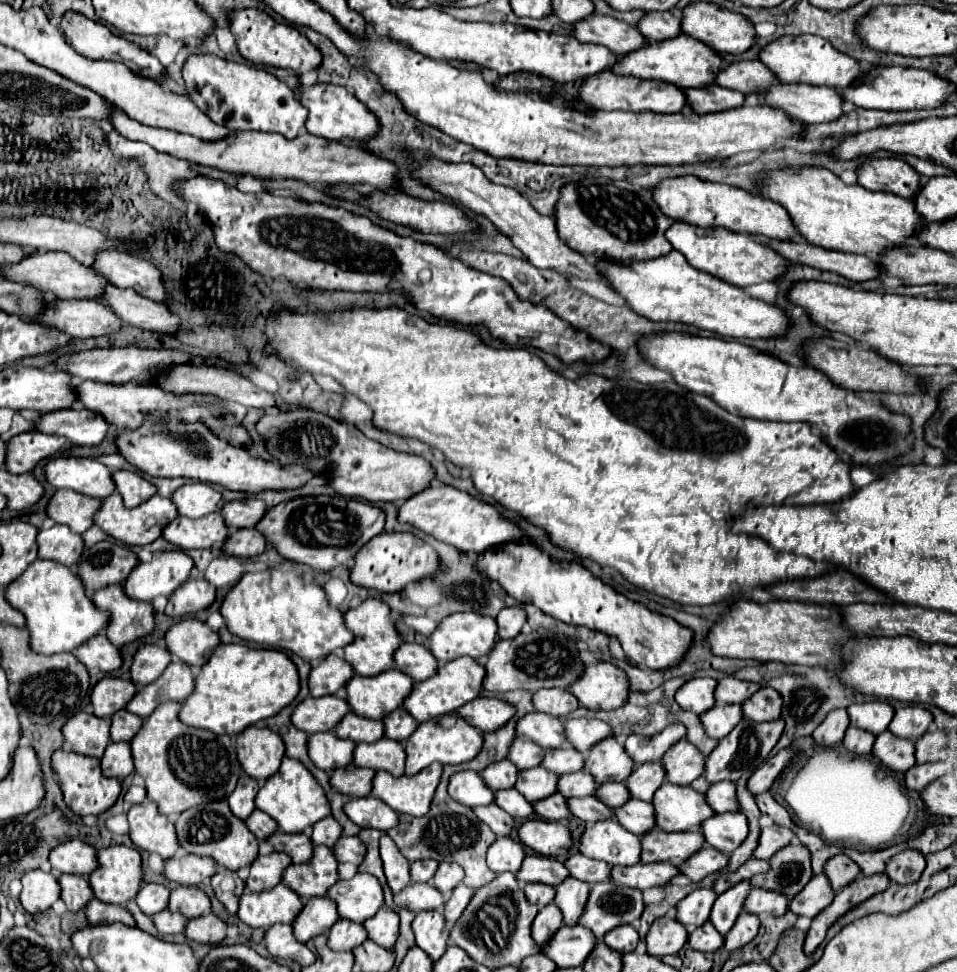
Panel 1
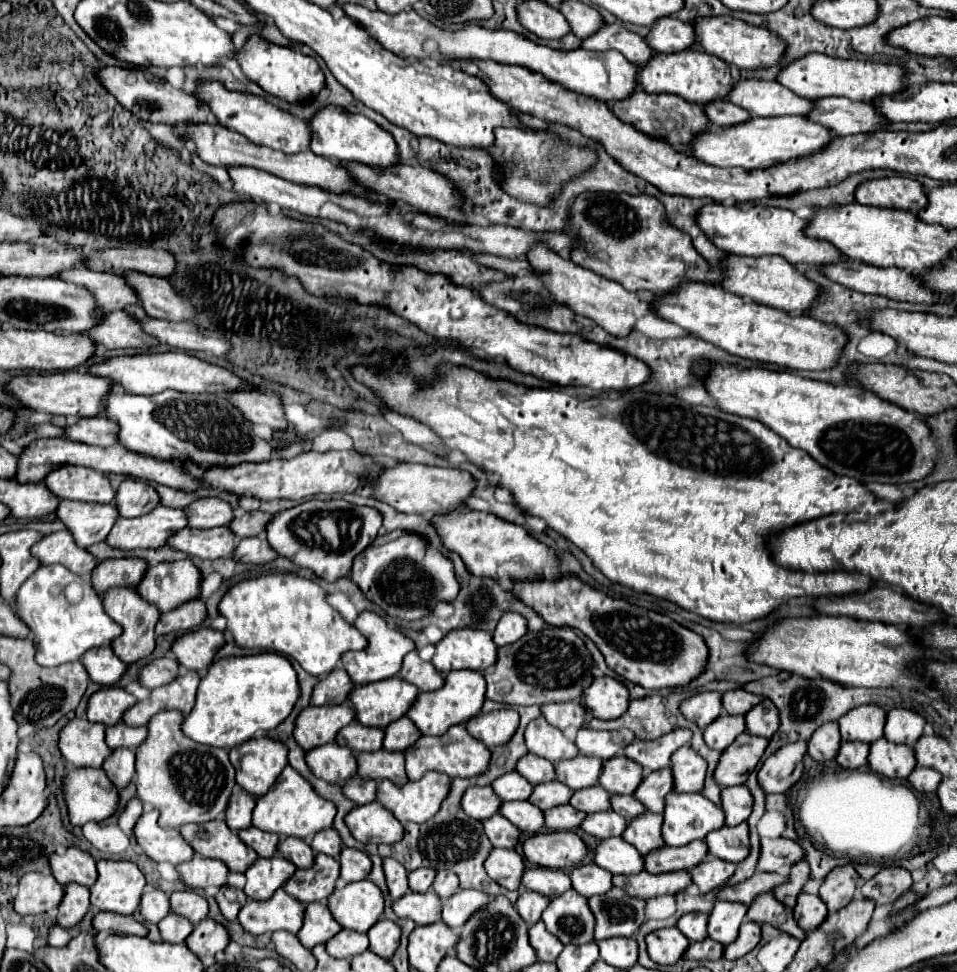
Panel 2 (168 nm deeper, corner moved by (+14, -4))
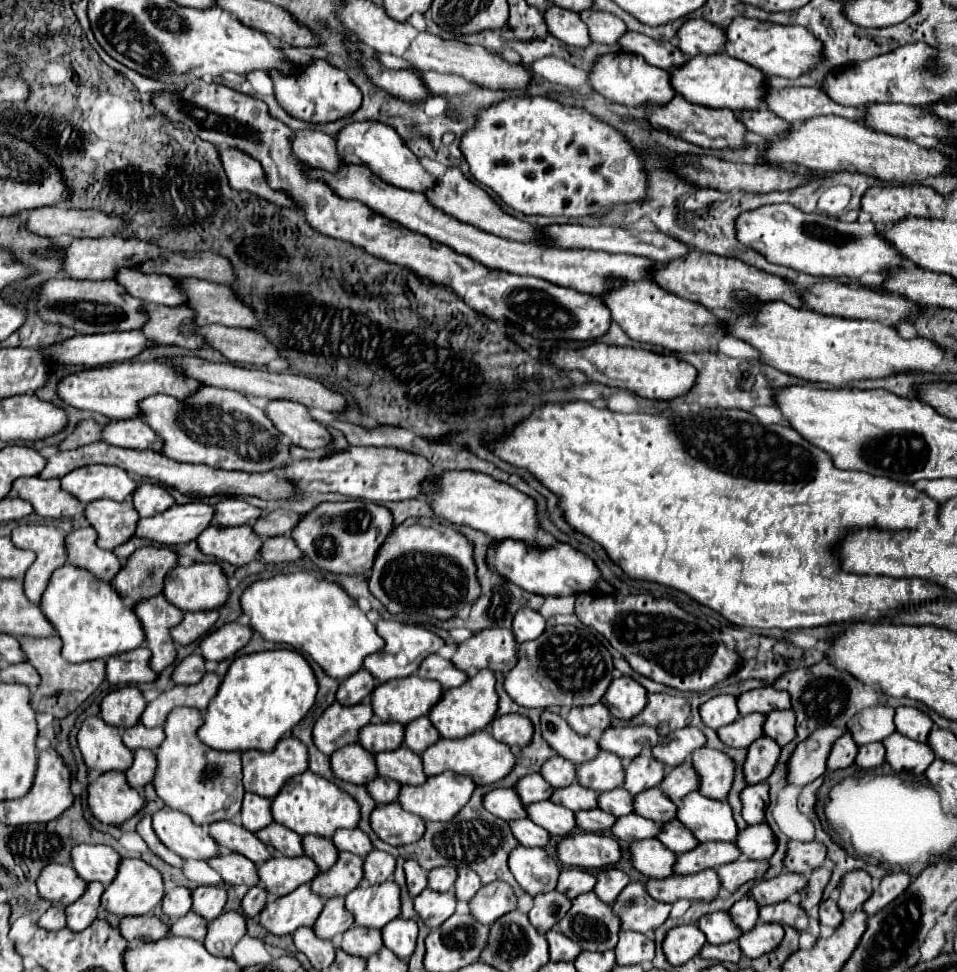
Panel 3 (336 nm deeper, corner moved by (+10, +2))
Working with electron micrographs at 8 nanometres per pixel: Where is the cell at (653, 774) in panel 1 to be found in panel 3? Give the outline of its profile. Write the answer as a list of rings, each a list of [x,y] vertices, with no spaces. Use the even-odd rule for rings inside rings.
[[[684,761],[682,765],[678,765],[666,773],[666,777],[662,779],[662,783],[658,787],[662,793],[666,793],[666,797],[670,797],[674,803],[678,803],[686,793],[698,789],[698,775],[692,769],[690,761]]]

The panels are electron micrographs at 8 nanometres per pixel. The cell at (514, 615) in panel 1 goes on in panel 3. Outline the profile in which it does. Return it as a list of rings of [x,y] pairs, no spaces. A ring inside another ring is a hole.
[[[522,607],[522,609],[514,615],[512,633],[514,633],[514,639],[516,639],[518,643],[530,641],[530,639],[534,639],[534,637],[540,637],[544,629],[546,629],[546,619],[544,619],[538,611],[534,611],[534,609]]]

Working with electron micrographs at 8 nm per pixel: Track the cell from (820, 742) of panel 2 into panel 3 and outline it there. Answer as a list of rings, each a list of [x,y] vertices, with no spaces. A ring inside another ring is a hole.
[[[844,733],[840,735],[832,749],[830,749],[830,755],[828,755],[828,767],[830,769],[844,769],[848,765],[854,763],[856,759],[856,753],[858,753],[858,745],[854,743],[854,739],[850,737],[850,733]]]

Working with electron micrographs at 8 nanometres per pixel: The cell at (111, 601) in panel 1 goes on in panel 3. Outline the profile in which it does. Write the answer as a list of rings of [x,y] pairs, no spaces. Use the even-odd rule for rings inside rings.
[[[162,593],[142,599],[134,605],[134,613],[138,615],[144,633],[146,633],[146,647],[152,651],[150,667],[160,673],[164,667],[168,667],[176,659],[176,647],[168,633],[172,625],[178,625],[182,619],[182,611],[168,603]]]

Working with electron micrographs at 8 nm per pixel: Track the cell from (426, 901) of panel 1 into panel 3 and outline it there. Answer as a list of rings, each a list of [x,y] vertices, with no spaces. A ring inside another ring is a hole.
[[[426,887],[418,897],[414,897],[414,911],[430,929],[442,925],[454,913],[454,907],[456,907],[456,897],[452,891],[438,893]]]

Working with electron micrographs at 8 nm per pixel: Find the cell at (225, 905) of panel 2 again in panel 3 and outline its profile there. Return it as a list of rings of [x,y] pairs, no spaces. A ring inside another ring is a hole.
[[[262,885],[250,887],[248,893],[242,897],[242,911],[248,917],[256,917],[262,911],[264,903],[266,903],[266,891],[262,889]]]

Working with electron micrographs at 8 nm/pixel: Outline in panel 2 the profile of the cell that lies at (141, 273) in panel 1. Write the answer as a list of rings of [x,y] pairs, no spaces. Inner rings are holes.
[[[130,271],[130,275],[124,275],[124,277],[142,299],[144,311],[150,317],[166,319],[166,321],[194,321],[196,319],[196,307],[190,303],[190,299],[182,299],[182,295],[174,291],[168,279],[148,277],[138,271]]]

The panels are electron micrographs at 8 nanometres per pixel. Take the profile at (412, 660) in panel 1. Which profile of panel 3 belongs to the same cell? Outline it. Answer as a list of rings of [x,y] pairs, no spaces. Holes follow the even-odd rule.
[[[428,655],[420,667],[418,667],[418,677],[422,679],[434,679],[438,681],[444,689],[452,689],[462,685],[468,679],[468,673],[456,669],[448,659],[442,659],[438,655]]]

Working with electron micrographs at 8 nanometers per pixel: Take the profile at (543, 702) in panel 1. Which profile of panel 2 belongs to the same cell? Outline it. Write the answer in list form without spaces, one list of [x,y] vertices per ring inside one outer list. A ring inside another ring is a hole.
[[[570,701],[570,703],[550,703],[542,707],[542,715],[546,717],[546,721],[558,729],[568,729],[568,727],[576,727],[582,729],[586,727],[586,707],[578,701]]]

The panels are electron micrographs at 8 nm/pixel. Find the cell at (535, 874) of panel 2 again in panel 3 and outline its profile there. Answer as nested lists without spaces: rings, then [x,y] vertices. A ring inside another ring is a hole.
[[[562,869],[558,877],[556,891],[568,893],[568,899],[574,899],[578,893],[588,893],[594,887],[594,873],[586,869]]]

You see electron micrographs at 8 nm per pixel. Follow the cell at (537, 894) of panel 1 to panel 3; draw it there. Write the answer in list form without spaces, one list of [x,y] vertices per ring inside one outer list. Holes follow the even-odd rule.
[[[558,891],[538,893],[534,897],[534,907],[528,913],[530,923],[536,927],[538,933],[546,933],[558,923],[558,917],[564,917],[570,909],[570,899]]]

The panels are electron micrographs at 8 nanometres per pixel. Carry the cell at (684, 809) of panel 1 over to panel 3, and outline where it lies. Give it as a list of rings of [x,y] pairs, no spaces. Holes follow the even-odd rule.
[[[698,791],[688,793],[678,803],[676,819],[700,841],[734,841],[736,823],[726,801],[702,797]]]

